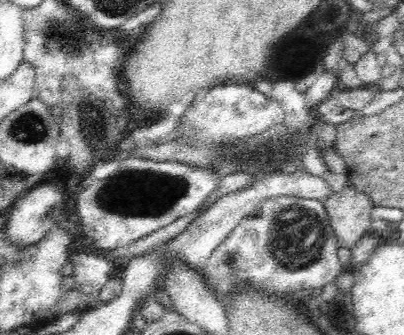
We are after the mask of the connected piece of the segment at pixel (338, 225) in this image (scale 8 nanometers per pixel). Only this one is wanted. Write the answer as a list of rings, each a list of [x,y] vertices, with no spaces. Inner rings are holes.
[[[349,184],[344,186],[342,191],[330,194],[323,204],[340,248],[352,249],[361,237],[371,233],[370,224],[373,222],[371,213],[374,205],[368,194],[354,189],[354,186]]]

